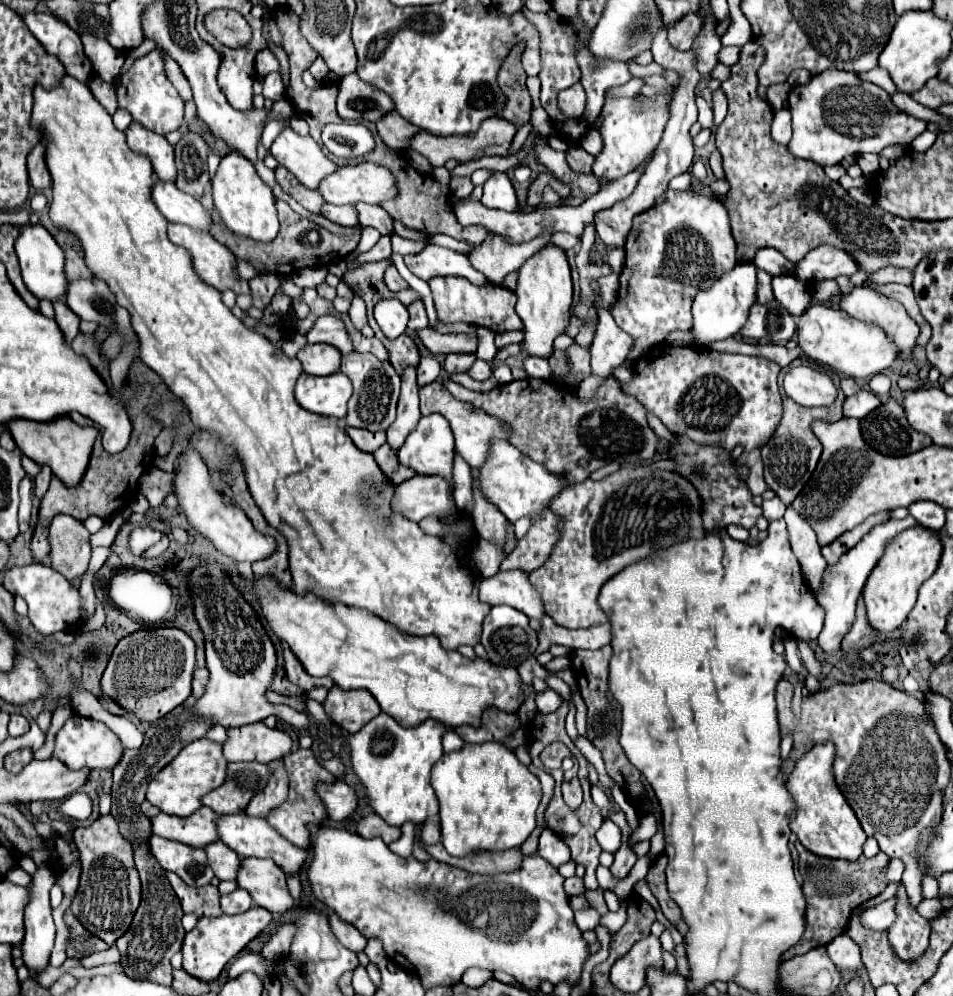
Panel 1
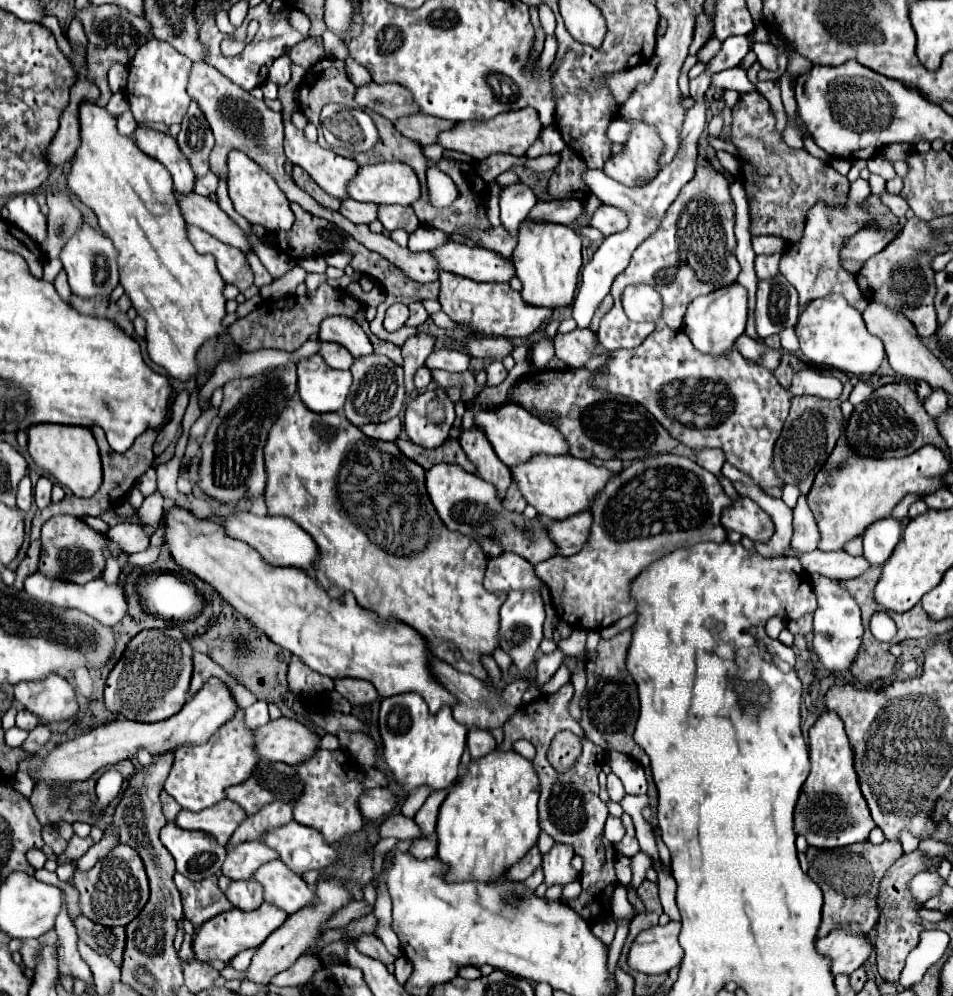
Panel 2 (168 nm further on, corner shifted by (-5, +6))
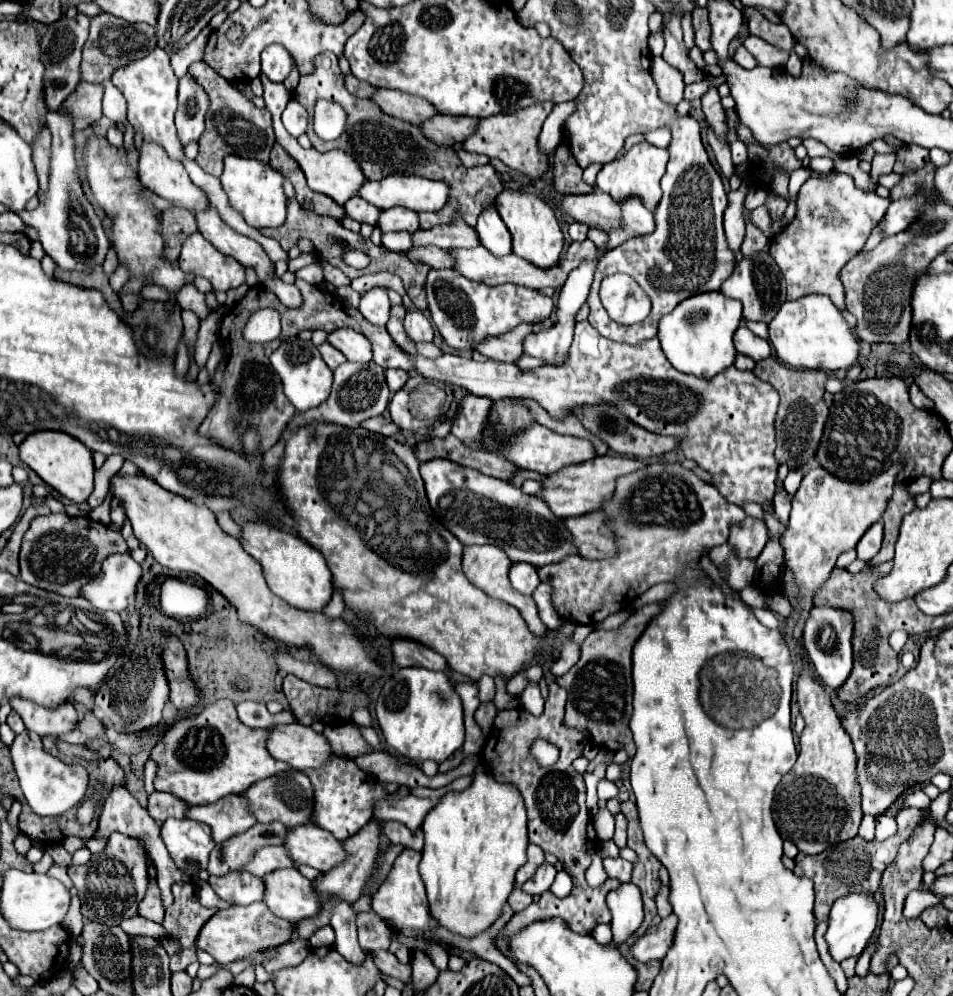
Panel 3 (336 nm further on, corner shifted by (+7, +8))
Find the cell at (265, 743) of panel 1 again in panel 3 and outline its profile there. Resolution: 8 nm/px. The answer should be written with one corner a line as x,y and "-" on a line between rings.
302,724
274,726
268,740
268,752
276,760
290,764
294,770
320,768
332,758
330,742
310,726

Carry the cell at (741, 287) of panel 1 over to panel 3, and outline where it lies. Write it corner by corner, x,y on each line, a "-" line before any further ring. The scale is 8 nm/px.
704,292
682,300
658,325
657,336
668,362
696,378
714,378
724,368
732,366
736,360
736,348
732,336
742,320
742,304
738,300
726,298
722,292

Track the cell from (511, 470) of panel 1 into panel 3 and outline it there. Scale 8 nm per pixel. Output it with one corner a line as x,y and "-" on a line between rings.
596,456
590,462
582,462
576,466
568,466
556,474
550,474
544,480
544,490
538,494
550,510
560,516
560,518
572,518
572,516
584,516
594,510
600,510
606,500
612,498
612,492
616,490
616,480
620,476
632,474
632,470
646,468
644,462
636,458
626,458
626,456

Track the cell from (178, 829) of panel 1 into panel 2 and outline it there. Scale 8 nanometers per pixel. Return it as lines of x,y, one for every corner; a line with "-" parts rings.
220,800
216,806
204,808
200,812
180,810
178,816
174,818
174,822
180,828
186,828
186,830
208,832
208,834
212,834
216,838
218,844
226,846
232,832
236,830
236,826
244,818
246,818
246,812
238,804
234,804
230,800

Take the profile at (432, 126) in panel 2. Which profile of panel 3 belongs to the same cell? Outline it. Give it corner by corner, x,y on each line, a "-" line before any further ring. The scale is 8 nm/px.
438,114
426,120
420,128
424,136
428,136
432,142
452,146
456,142
464,142
470,136
470,132
478,128
478,122
480,120
470,116
440,116

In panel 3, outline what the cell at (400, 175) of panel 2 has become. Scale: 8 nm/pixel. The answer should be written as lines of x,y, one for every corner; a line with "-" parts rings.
392,174
382,178
380,182
368,180
358,190
358,196
362,196
380,210
404,206
414,212
424,212
424,210
440,212
448,202
450,188
448,184
438,180

